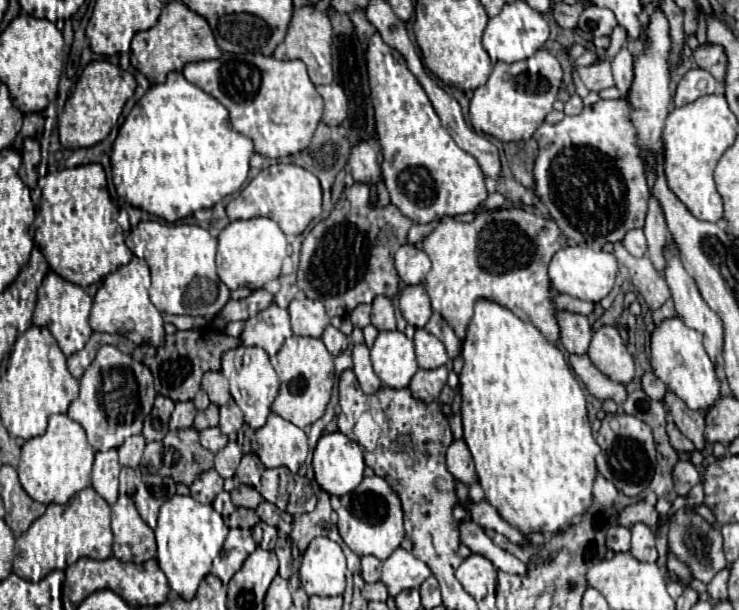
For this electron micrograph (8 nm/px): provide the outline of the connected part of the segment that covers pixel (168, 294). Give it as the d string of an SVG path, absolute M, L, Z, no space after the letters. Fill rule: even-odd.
M143 221L125 237L131 251L147 261L151 274L151 303L167 315L213 317L227 303L229 295L219 293L219 277L215 273L217 239L199 225L175 225L159 221ZM139 245L139 246L138 246Z

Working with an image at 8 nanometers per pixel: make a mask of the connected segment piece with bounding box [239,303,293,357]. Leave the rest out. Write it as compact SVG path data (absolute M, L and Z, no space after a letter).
M275 303L257 313L257 317L247 319L245 323L245 333L241 333L241 343L243 345L257 345L263 347L269 357L273 357L281 345L285 343L285 339L289 339L291 333L291 325L289 325L289 313L287 309L277 307Z

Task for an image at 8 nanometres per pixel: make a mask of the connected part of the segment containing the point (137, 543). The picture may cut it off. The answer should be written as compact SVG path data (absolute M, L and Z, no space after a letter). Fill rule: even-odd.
M121 495L111 507L113 557L125 563L145 563L155 557L153 529L141 521L131 497Z

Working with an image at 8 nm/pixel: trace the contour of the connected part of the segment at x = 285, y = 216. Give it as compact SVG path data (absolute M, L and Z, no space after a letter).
M275 163L263 169L233 201L227 205L227 217L231 221L237 219L253 219L253 217L269 217L273 219L285 235L301 235L307 225L321 215L321 185L319 179L299 167Z

